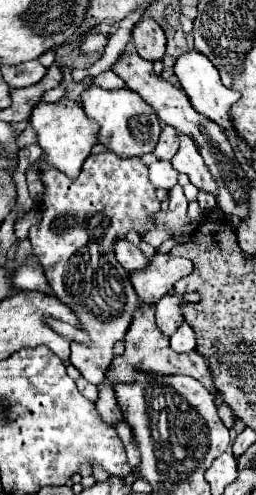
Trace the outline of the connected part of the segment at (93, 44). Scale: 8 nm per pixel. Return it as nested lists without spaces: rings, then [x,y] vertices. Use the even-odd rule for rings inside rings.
[[[96,29],[92,33],[88,33],[80,45],[80,53],[90,53],[90,51],[102,51],[106,47],[106,35],[98,33]]]

